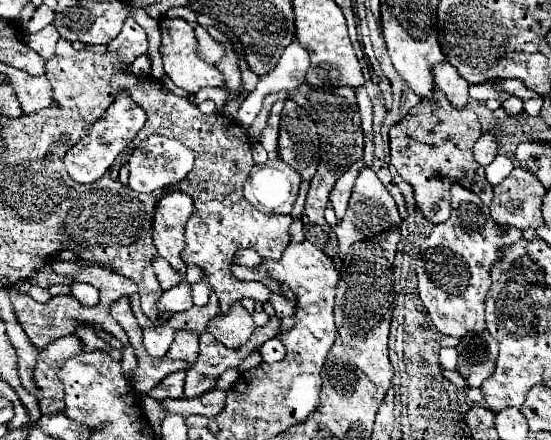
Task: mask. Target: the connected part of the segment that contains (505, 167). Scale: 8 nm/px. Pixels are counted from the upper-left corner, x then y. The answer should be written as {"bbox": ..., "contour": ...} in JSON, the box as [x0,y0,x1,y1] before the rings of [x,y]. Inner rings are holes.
{"bbox":[485,155,514,185],"contour":[[[498,155],[498,157],[485,168],[486,179],[488,179],[492,185],[498,185],[498,183],[502,183],[502,181],[510,175],[512,169],[514,169],[512,161],[508,159],[508,157],[504,157],[504,155]]]}

